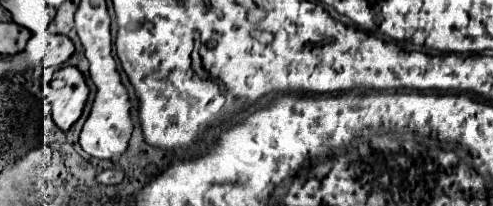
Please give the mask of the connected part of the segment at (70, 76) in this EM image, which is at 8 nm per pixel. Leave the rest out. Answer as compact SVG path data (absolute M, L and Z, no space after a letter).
M62 67L54 73L54 77L64 79L64 89L52 89L46 87L46 97L52 107L52 119L62 129L68 131L72 123L78 121L82 115L82 109L88 99L88 85L84 81L84 75L76 67Z

